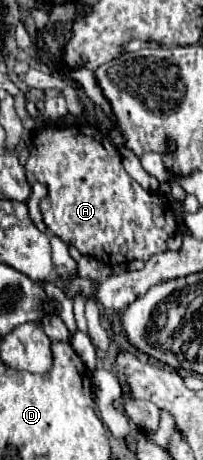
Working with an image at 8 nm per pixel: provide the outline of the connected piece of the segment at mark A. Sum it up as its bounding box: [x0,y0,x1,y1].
[26,125,176,265]

